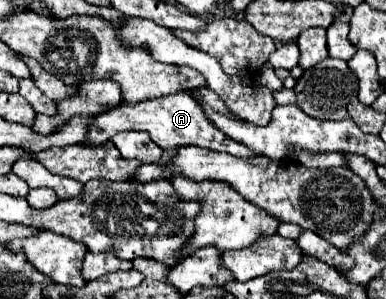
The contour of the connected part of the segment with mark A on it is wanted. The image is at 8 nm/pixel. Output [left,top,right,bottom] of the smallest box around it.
[82,91,256,157]

